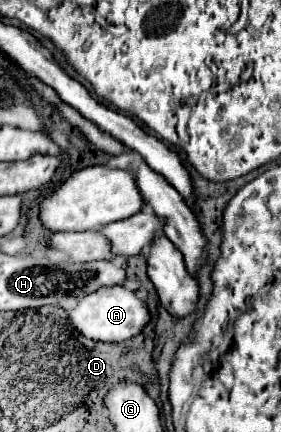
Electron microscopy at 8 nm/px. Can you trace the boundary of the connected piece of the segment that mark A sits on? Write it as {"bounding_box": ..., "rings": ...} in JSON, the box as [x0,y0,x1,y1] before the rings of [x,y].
{"bounding_box":[68,287,150,343],"rings":[[[102,287],[102,291],[94,291],[80,299],[78,307],[68,311],[74,327],[88,339],[106,341],[106,343],[122,343],[142,333],[142,329],[150,323],[150,311],[146,301],[138,299],[134,291],[124,287]]]}

